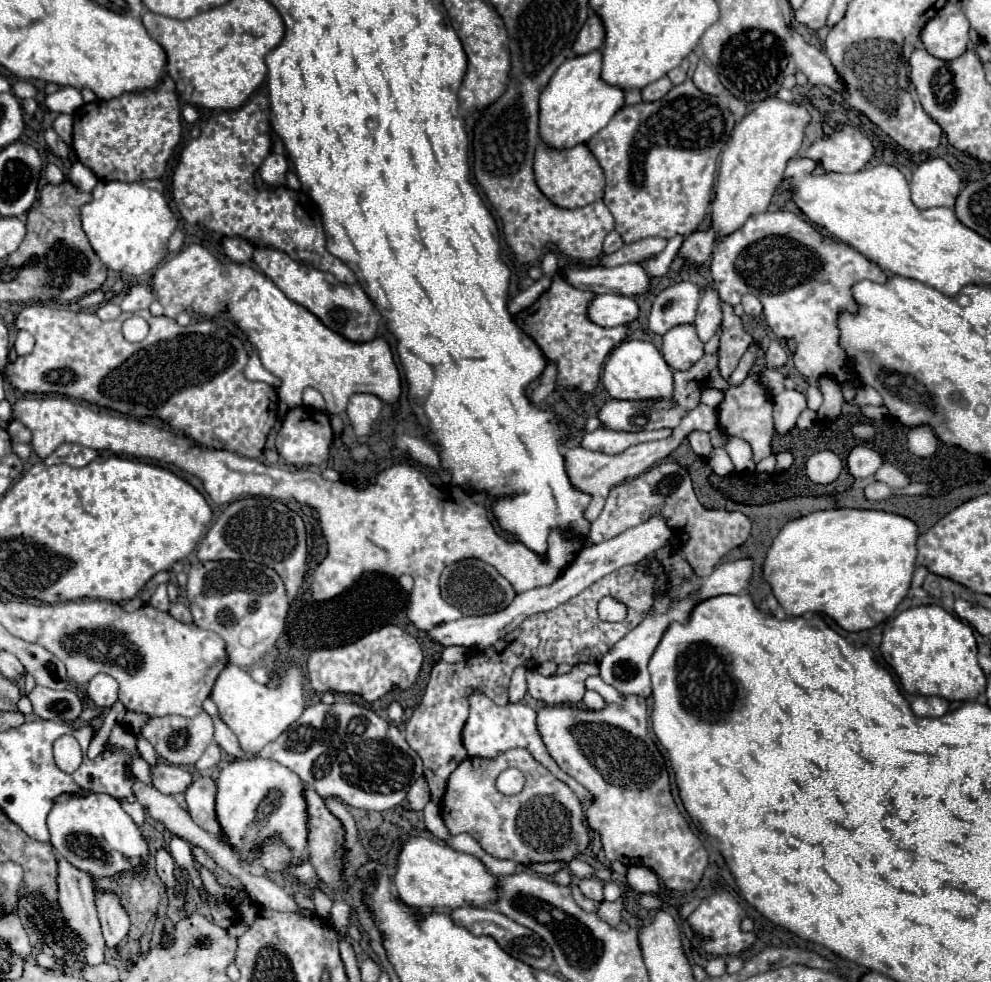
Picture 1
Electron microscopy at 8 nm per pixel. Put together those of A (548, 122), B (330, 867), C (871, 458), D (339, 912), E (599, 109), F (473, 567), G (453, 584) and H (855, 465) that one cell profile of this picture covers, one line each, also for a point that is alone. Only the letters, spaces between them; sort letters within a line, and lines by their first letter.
A E
B
C H
D
F G

